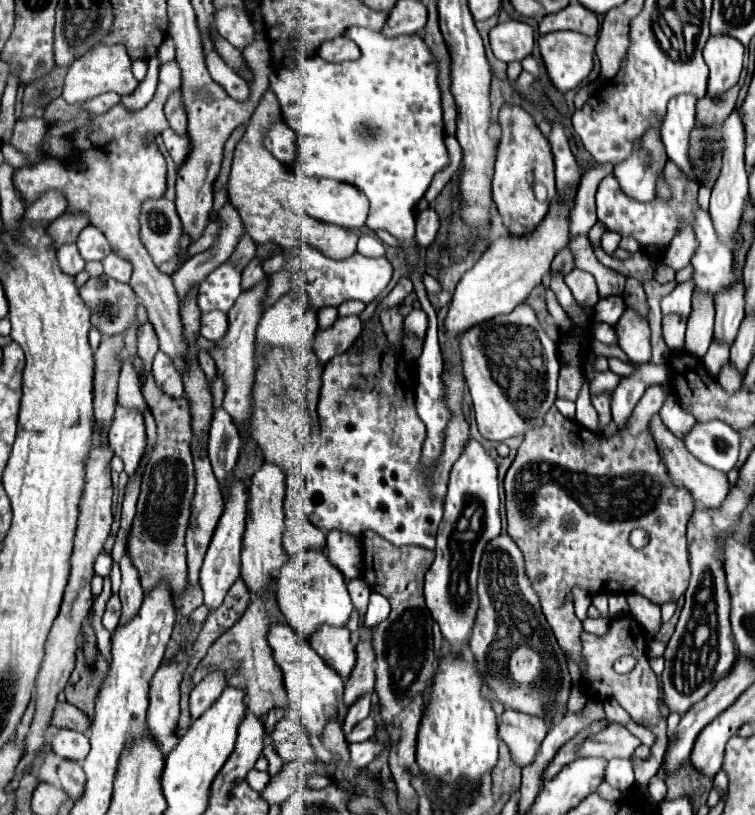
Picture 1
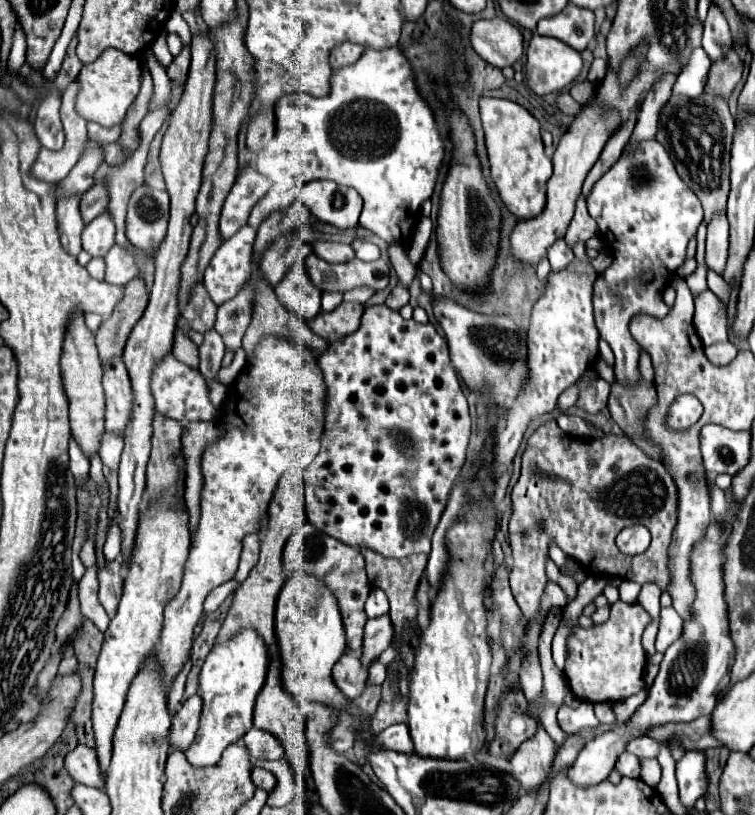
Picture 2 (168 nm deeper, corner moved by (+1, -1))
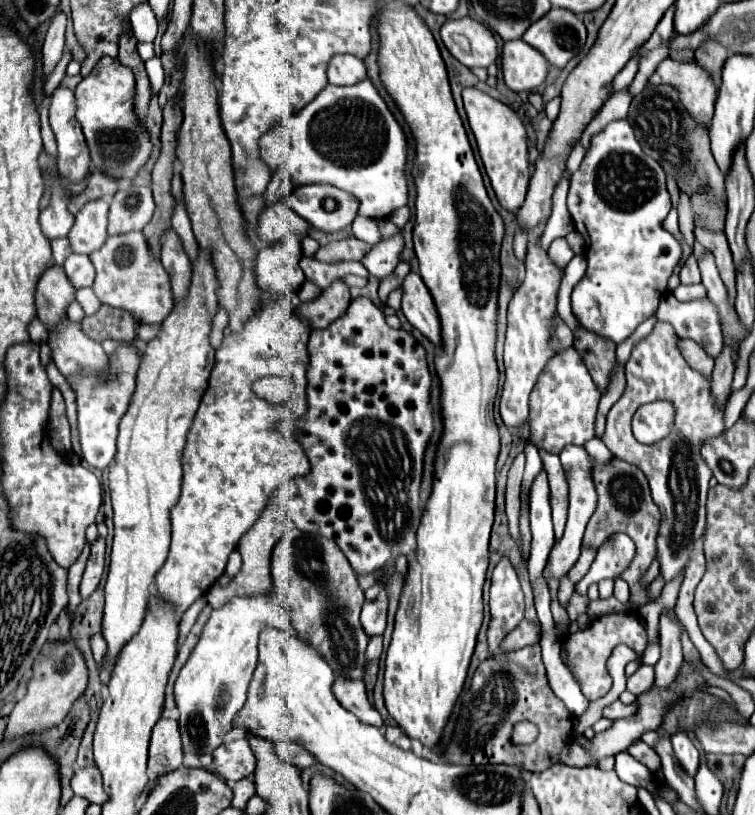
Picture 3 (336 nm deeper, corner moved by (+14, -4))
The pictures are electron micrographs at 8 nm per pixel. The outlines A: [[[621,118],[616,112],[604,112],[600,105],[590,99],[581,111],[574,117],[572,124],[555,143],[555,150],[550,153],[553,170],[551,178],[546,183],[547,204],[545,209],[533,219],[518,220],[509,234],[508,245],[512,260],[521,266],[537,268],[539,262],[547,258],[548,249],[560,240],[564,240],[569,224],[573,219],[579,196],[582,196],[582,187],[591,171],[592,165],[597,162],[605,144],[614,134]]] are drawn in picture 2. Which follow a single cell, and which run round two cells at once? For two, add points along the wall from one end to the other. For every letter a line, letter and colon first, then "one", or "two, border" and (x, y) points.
A: one

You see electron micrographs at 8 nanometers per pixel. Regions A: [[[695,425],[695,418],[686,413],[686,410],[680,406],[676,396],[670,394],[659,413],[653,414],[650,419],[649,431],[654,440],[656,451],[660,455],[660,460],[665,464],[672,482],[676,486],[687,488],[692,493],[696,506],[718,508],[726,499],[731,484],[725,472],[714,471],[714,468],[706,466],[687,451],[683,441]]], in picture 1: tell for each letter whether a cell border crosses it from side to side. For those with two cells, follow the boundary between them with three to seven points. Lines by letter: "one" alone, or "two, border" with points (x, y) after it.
A: two, border (659, 412), (661, 421), (682, 441)

